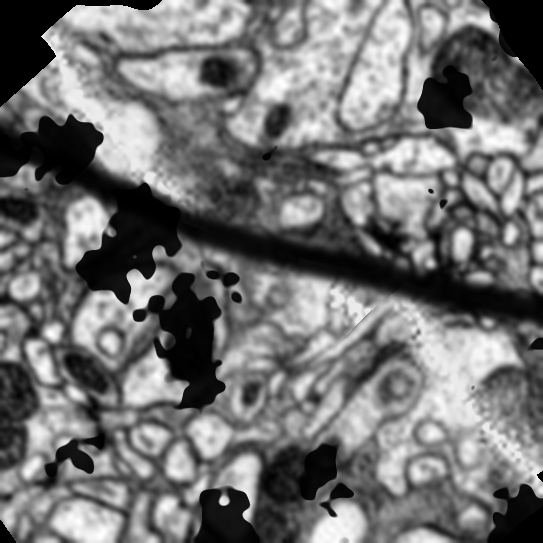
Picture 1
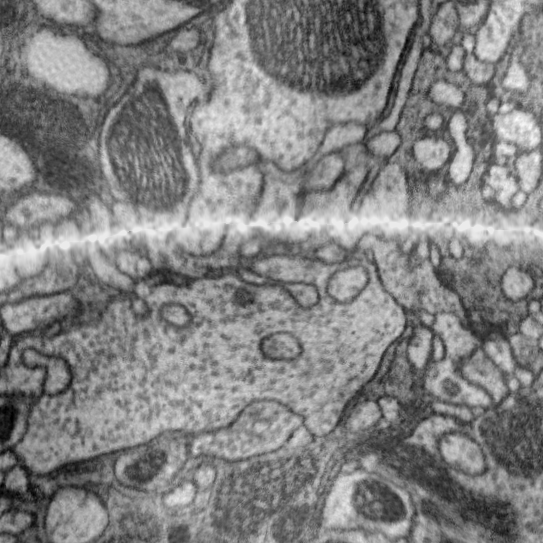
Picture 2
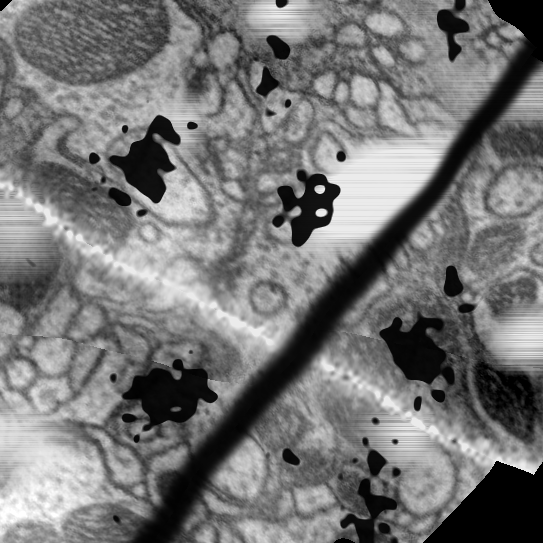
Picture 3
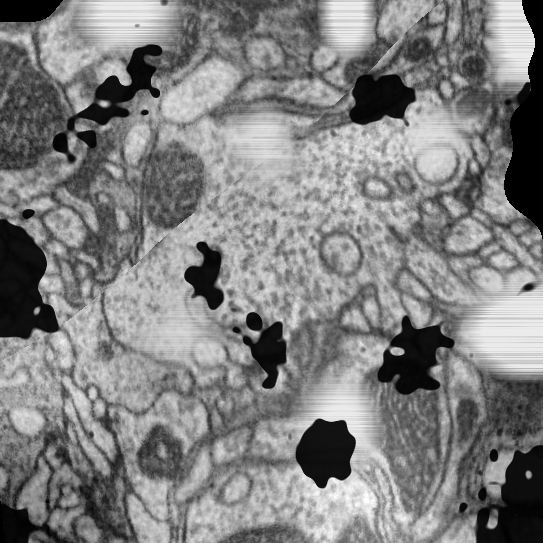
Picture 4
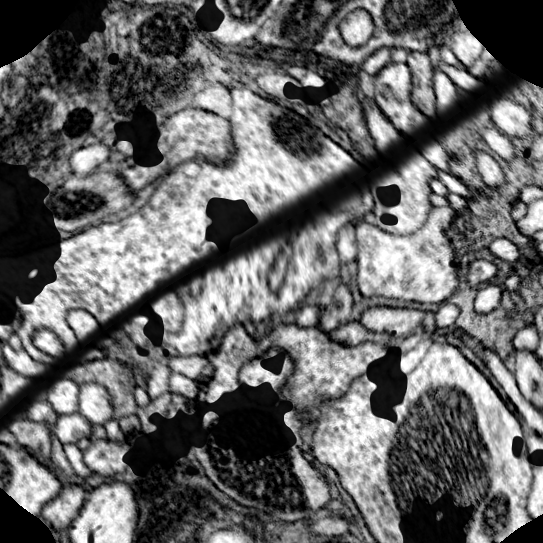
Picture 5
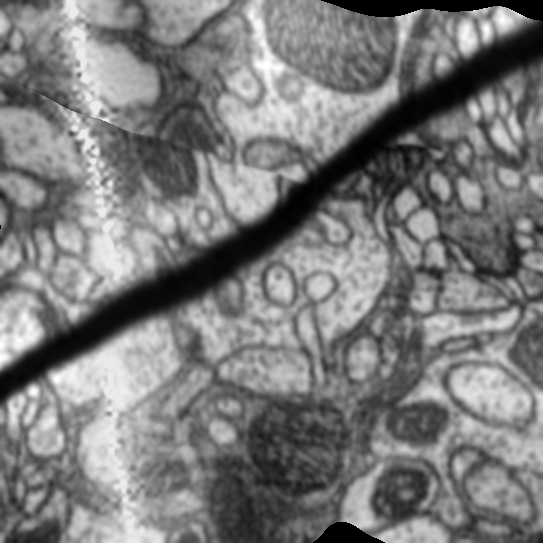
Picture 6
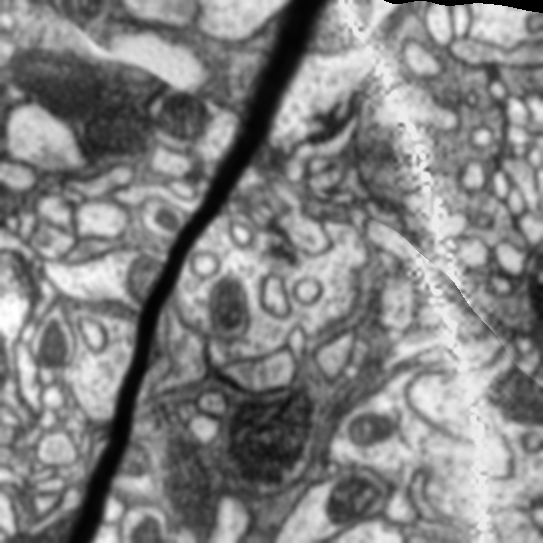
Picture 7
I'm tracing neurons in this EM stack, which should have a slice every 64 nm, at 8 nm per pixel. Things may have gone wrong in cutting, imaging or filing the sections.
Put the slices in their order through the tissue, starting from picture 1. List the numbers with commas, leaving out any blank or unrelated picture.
1, 7, 6, 3, 2, 5, 4

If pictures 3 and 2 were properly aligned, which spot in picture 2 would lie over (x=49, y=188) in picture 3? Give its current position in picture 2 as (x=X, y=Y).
(x=144, y=122)

